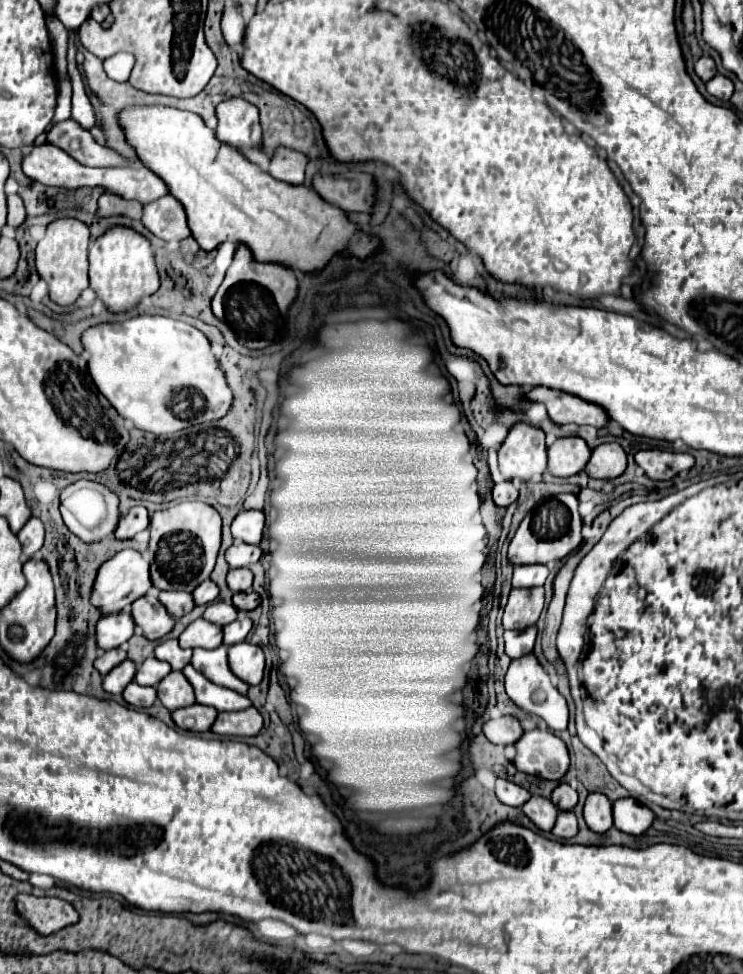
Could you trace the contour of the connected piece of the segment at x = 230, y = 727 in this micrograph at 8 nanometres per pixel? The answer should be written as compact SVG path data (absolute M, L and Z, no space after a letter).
M254 706L238 712L220 712L210 730L220 736L256 736L262 730L262 716Z

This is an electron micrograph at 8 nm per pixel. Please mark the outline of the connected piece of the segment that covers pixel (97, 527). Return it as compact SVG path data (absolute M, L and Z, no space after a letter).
M78 480L62 490L60 494L60 514L64 518L64 524L72 534L76 534L84 542L96 542L102 538L108 538L114 534L120 512L118 512L118 496L92 480Z

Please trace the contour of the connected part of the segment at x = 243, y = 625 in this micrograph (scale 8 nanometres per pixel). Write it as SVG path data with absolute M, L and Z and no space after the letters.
M238 616L234 622L224 626L224 644L232 646L244 642L250 630L252 630L252 620L248 616Z

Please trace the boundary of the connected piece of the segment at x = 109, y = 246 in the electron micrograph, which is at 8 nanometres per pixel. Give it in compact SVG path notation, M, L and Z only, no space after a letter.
M112 228L90 246L90 288L104 306L118 314L138 306L140 298L158 290L158 270L154 264L154 252L150 242L130 228Z

